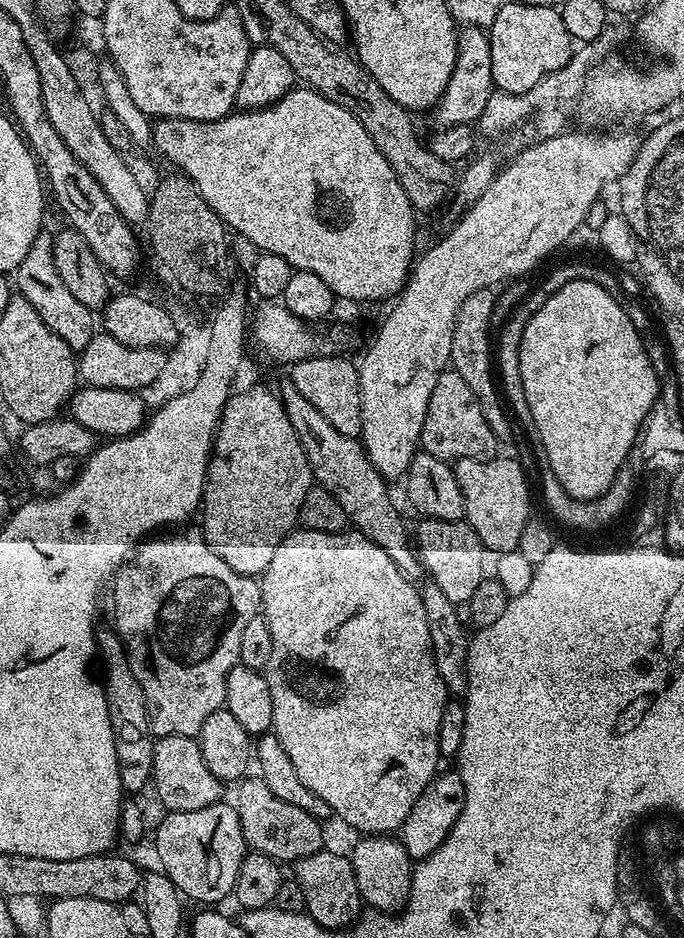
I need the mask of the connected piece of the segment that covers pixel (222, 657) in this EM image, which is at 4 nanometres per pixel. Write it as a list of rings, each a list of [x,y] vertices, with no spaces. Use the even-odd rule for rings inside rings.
[[[199,531],[180,532],[177,536],[168,535],[172,534],[160,534],[155,538],[145,539],[137,544],[135,552],[128,557],[127,562],[122,565],[111,581],[112,608],[116,611],[114,631],[120,636],[120,640],[124,645],[124,652],[128,658],[130,670],[134,672],[134,677],[137,678],[139,685],[142,686],[142,690],[145,691],[149,726],[153,737],[190,736],[196,738],[199,737],[202,730],[202,722],[206,722],[206,718],[210,718],[210,714],[214,714],[214,710],[224,707],[226,678],[233,666],[240,662],[238,646],[242,642],[242,630],[249,624],[250,618],[261,615],[260,603],[262,602],[262,594],[260,593],[259,579],[255,576],[238,574],[234,570],[230,570],[230,566],[226,566],[226,562],[222,562],[222,558],[218,558],[218,554],[214,554],[214,550],[210,550],[210,546],[204,541],[203,535]]]

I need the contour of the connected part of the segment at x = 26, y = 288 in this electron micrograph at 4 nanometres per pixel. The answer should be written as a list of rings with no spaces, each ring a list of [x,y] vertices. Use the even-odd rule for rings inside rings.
[[[41,230],[37,234],[34,246],[26,250],[26,258],[22,258],[22,262],[16,267],[14,288],[19,295],[26,298],[26,302],[30,302],[30,306],[34,306],[34,310],[38,310],[42,322],[46,322],[46,326],[50,326],[50,330],[54,330],[54,334],[58,334],[58,338],[66,342],[66,346],[79,350],[84,348],[86,342],[90,342],[90,338],[94,335],[94,327],[92,328],[94,312],[82,306],[70,294],[69,287],[63,282],[61,274],[58,274],[52,245],[53,237],[53,233],[51,231],[48,233],[48,230]]]

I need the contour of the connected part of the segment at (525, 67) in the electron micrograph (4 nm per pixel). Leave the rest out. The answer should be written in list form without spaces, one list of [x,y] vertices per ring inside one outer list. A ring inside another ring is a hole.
[[[519,2],[501,3],[496,20],[487,29],[490,42],[492,82],[499,91],[510,94],[529,92],[546,74],[562,70],[570,62],[574,41],[559,11],[550,6],[526,6]]]

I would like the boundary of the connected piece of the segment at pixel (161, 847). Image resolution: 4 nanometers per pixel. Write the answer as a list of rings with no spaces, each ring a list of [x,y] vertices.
[[[231,803],[211,804],[202,810],[189,812],[168,812],[160,820],[156,828],[156,856],[160,859],[159,867],[164,875],[169,876],[174,886],[189,901],[197,900],[200,906],[216,906],[219,900],[233,895],[236,890],[239,866],[246,853],[242,826],[238,822],[238,814]]]

